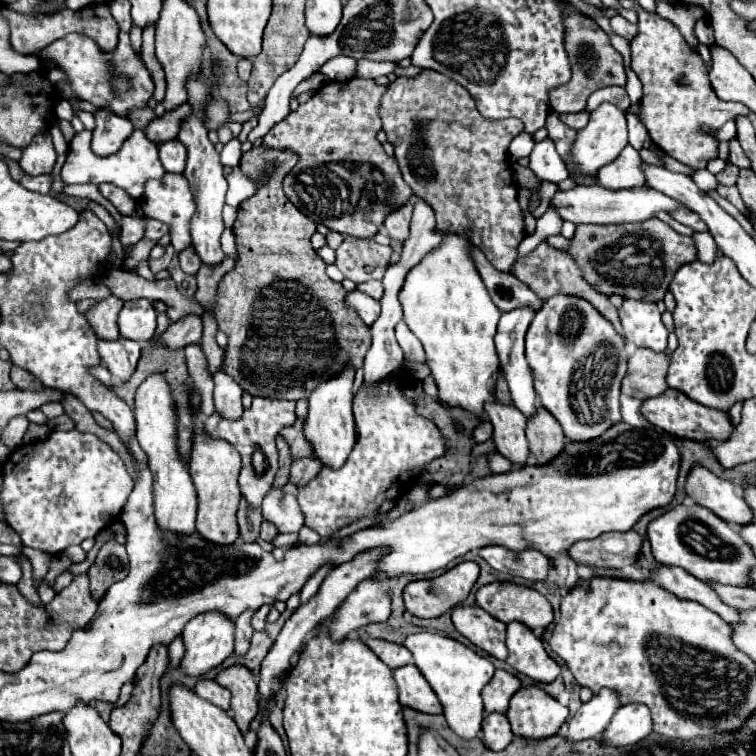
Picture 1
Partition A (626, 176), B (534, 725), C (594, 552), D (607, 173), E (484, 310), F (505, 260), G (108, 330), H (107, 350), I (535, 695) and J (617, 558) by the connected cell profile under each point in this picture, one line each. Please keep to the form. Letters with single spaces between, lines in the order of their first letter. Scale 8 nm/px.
A D
B I
C J
E
F
G
H

